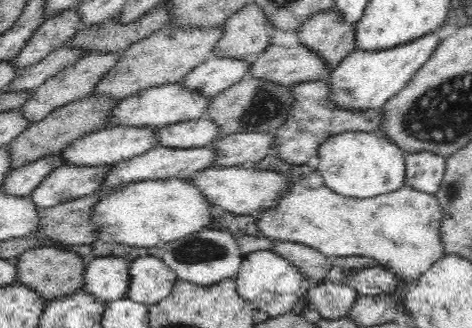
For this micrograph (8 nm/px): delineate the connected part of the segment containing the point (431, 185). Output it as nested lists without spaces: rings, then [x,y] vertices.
[[[430,151],[405,153],[405,186],[424,193],[439,192],[446,171],[446,159]]]

